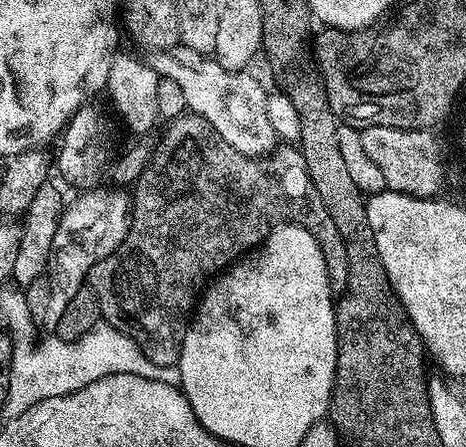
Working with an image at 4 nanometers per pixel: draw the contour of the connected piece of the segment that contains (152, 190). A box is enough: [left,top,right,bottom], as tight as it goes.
[88,114,327,366]

